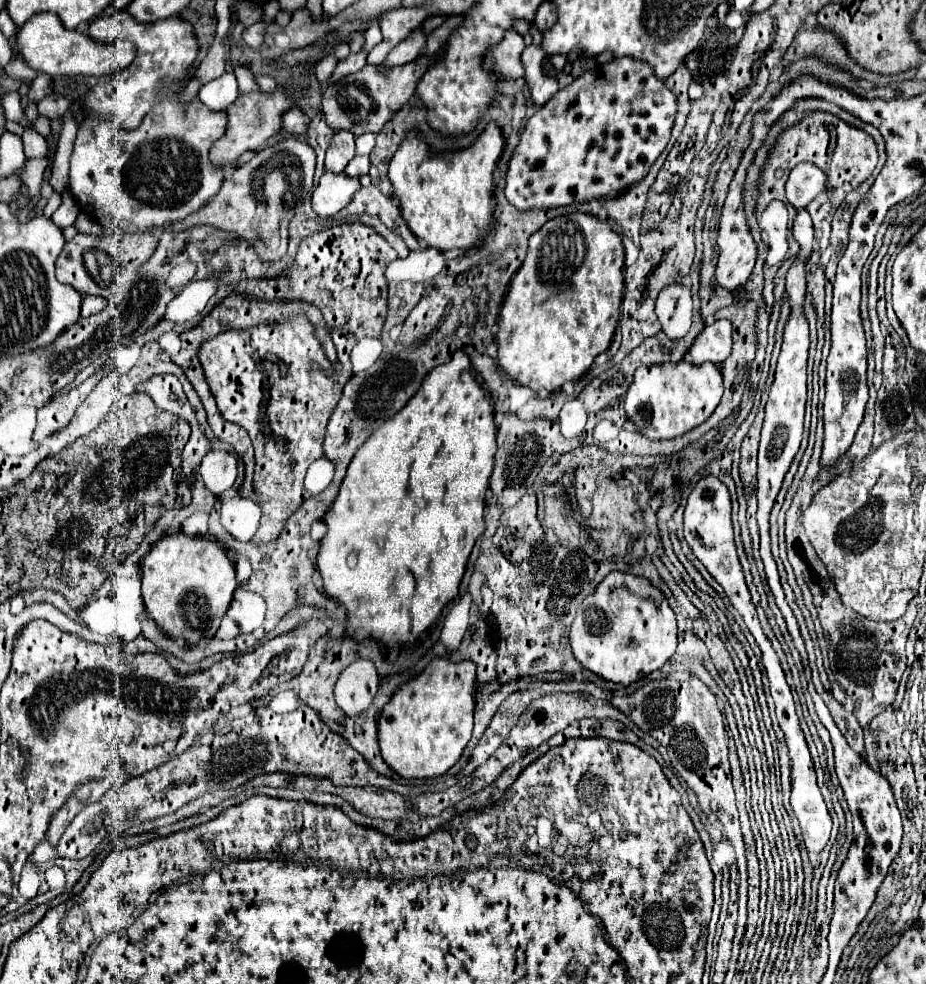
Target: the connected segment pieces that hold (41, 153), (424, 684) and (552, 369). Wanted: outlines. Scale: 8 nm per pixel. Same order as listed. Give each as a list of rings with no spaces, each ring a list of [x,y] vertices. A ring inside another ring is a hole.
[[[23,127],[21,139],[23,139],[27,159],[43,159],[43,157],[47,157],[47,141],[35,129]]]
[[[433,657],[429,665],[409,681],[401,683],[391,701],[385,705],[379,717],[379,747],[385,763],[405,779],[423,779],[445,775],[461,757],[473,731],[473,709],[475,709],[475,679],[477,665],[473,661],[451,661],[447,657]]]
[[[587,213],[547,221],[529,237],[527,257],[511,279],[501,307],[499,367],[533,391],[553,391],[585,375],[615,333],[623,299],[623,265],[623,241],[609,221]]]

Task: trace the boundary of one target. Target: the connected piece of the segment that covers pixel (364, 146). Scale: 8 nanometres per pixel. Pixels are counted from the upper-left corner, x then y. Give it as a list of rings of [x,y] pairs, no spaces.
[[[373,133],[357,137],[357,155],[369,155],[373,145],[375,145],[375,135]]]

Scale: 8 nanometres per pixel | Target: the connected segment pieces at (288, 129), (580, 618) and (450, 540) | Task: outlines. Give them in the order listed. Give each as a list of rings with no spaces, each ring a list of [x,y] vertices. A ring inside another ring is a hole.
[[[299,107],[285,111],[285,119],[283,119],[283,131],[285,133],[289,133],[289,135],[303,133],[307,129],[307,125],[309,125],[309,117]]]
[[[613,571],[597,585],[595,593],[585,597],[585,601],[581,603],[577,617],[571,625],[569,639],[571,639],[571,649],[575,659],[585,669],[593,671],[605,681],[629,685],[635,679],[647,677],[649,673],[661,669],[669,661],[669,657],[677,649],[677,621],[673,609],[667,603],[667,597],[657,587],[653,587],[647,579]]]
[[[457,351],[449,363],[431,369],[407,405],[355,453],[341,491],[323,517],[329,531],[317,557],[325,593],[347,609],[351,637],[373,637],[387,647],[411,645],[457,595],[471,549],[485,531],[485,493],[497,445],[493,415],[491,399],[477,383],[469,357]]]

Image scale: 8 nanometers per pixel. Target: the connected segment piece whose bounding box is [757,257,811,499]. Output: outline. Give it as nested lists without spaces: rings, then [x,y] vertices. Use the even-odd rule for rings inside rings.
[[[795,257],[793,267],[787,273],[787,297],[791,303],[791,315],[783,329],[783,345],[777,361],[775,381],[769,391],[765,421],[759,443],[759,485],[757,499],[775,499],[789,465],[799,451],[801,433],[803,433],[803,415],[805,415],[805,399],[807,399],[807,355],[809,355],[809,321],[805,317],[805,257]]]

